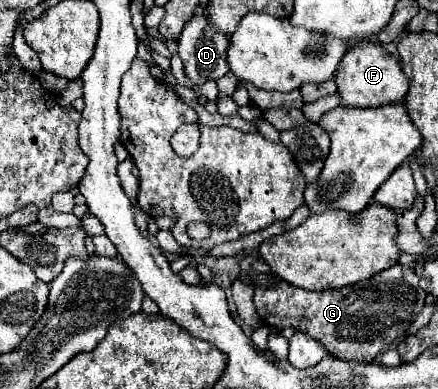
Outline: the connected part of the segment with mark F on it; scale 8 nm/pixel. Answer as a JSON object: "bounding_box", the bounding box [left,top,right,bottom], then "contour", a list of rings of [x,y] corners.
{"bounding_box":[335,40,409,108],"contour":[[[359,40],[351,46],[341,64],[335,70],[335,82],[343,104],[357,106],[357,108],[371,108],[371,106],[385,106],[393,102],[401,102],[409,90],[409,82],[403,74],[401,62],[389,54],[381,44],[371,40]]]}

